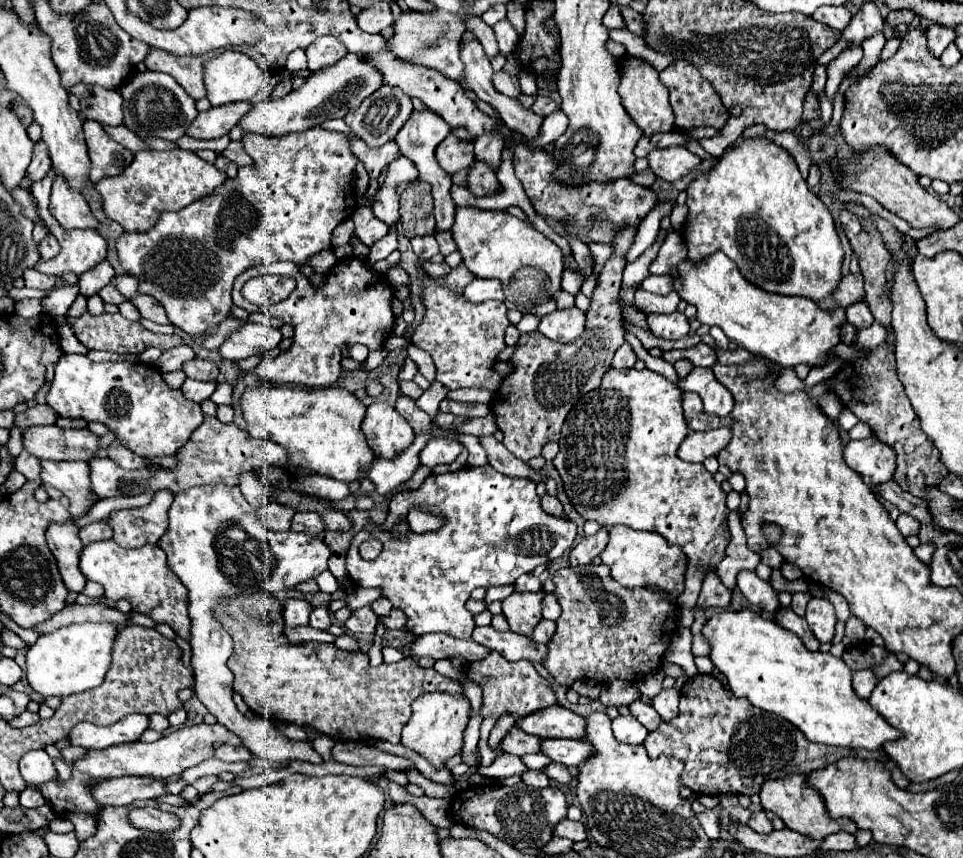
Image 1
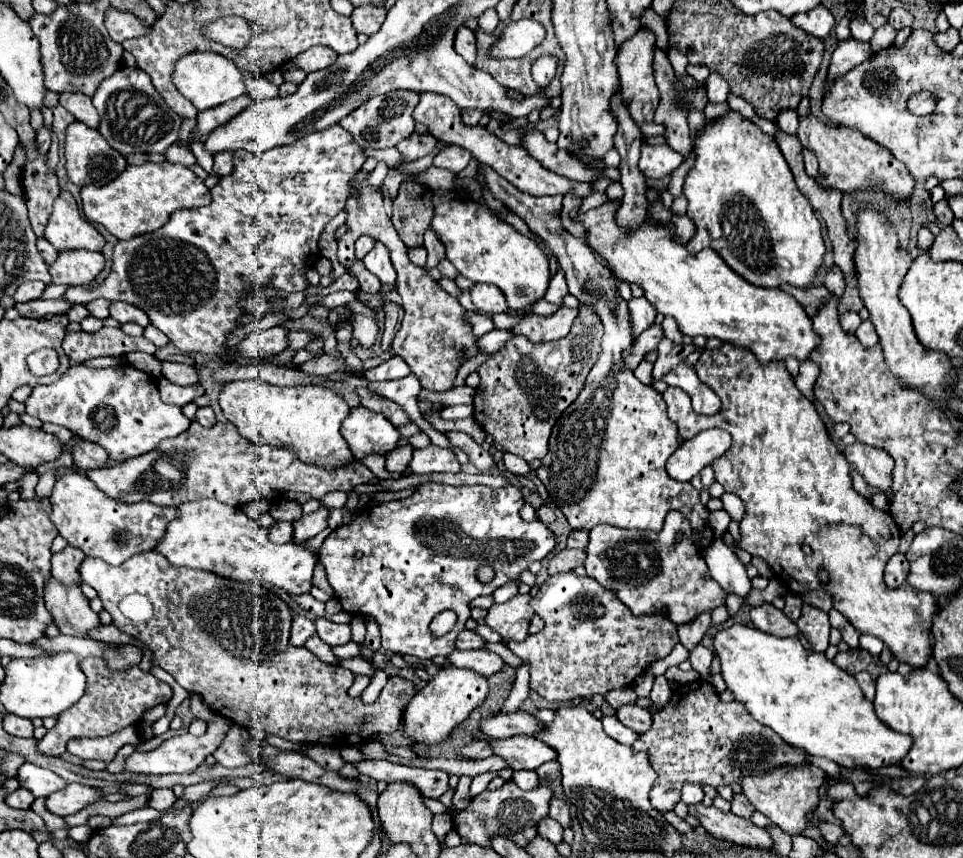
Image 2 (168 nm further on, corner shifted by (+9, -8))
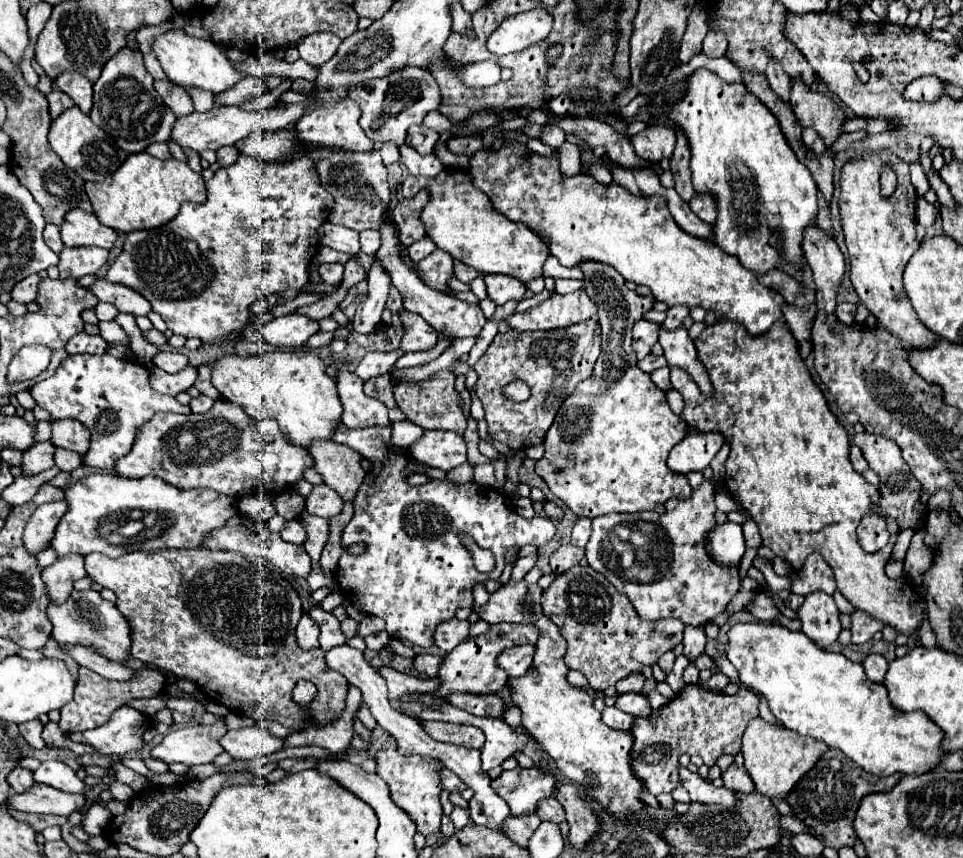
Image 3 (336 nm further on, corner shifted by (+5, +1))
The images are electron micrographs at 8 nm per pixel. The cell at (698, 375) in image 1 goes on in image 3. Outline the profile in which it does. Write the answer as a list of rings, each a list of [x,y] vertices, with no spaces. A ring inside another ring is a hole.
[[[660,326],[660,338],[658,342],[664,348],[664,356],[668,360],[668,366],[680,366],[686,368],[686,372],[690,372],[690,376],[698,382],[700,390],[704,394],[710,394],[710,380],[708,374],[704,372],[704,366],[700,364],[698,356],[696,356],[696,348],[692,338],[688,336],[688,330],[684,326],[676,328],[676,330],[664,330],[664,326]]]

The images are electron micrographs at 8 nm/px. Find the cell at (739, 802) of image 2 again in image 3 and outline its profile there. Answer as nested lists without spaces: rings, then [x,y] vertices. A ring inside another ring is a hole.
[[[730,764],[722,772],[722,780],[724,780],[724,786],[734,792],[754,792],[754,782],[750,780],[750,774],[746,772],[744,766]]]

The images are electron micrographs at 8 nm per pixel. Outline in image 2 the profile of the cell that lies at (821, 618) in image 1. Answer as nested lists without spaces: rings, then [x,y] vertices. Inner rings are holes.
[[[804,605],[802,607],[802,615],[796,621],[800,633],[812,643],[814,651],[824,653],[828,649],[828,635],[830,635],[830,621],[828,621],[828,613],[824,613],[818,607],[812,605]]]

